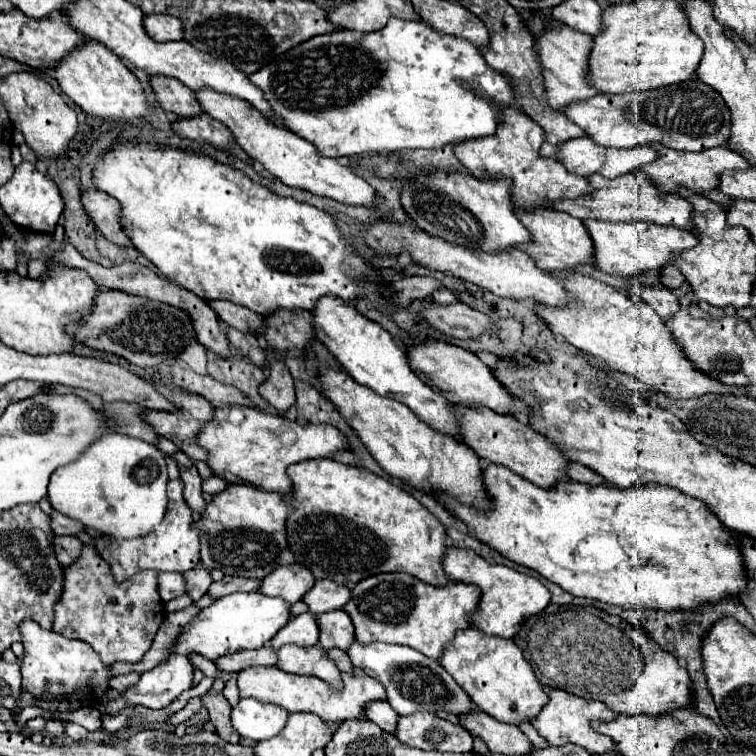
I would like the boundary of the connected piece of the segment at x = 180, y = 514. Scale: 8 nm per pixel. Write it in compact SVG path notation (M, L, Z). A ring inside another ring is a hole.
M180 479L168 481L168 509L166 517L146 537L136 537L136 539L120 539L116 549L106 549L104 559L112 567L112 575L116 581L126 581L134 573L142 569L154 569L154 571L174 571L174 573L186 573L194 569L200 563L200 539L198 539L198 529L192 529L192 509L186 505L182 497L184 485Z

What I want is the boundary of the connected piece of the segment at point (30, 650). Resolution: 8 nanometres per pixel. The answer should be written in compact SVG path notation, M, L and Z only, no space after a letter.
M26 619L20 625L22 633L22 645L24 645L24 657L20 661L22 667L22 689L28 691L34 697L40 697L44 691L52 695L70 695L80 687L94 685L94 695L104 693L108 689L108 679L112 673L108 667L100 661L98 653L84 641L66 639L54 631L42 629L38 623Z

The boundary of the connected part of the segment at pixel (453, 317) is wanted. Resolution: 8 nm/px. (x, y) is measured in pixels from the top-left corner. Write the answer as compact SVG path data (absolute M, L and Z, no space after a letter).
M430 301L430 305L422 309L422 317L426 317L434 329L458 339L474 339L492 325L486 315L464 303L440 305L436 301Z

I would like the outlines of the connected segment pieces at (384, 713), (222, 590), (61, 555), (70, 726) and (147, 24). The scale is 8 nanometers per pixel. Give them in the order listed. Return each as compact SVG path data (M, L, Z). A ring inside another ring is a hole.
M370 701L370 705L366 705L366 719L380 725L380 729L384 729L386 733L394 733L398 723L398 715L388 701Z
M224 577L222 581L216 581L208 587L208 595L214 599L226 597L230 593L248 593L248 591L256 591L260 587L260 579L246 579L246 577Z
M54 535L54 553L56 553L58 561L64 567L68 567L82 553L82 541L76 537L68 537L68 535Z
M72 721L64 723L64 731L72 741L86 741L88 739L88 731L78 723L72 723Z
M144 15L142 25L154 41L180 41L182 39L182 23L180 19L172 15Z

